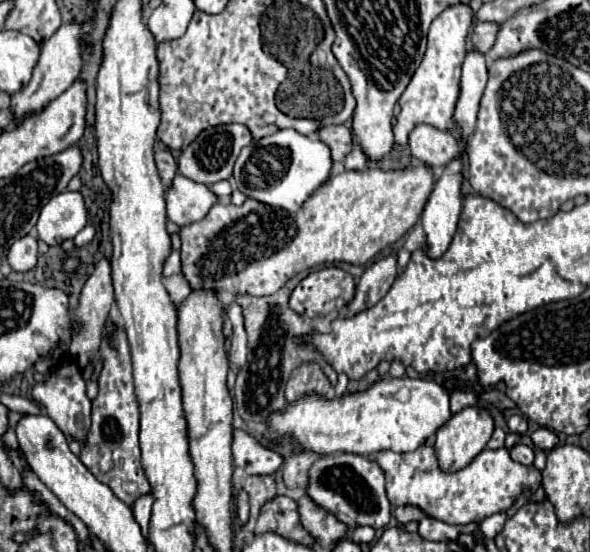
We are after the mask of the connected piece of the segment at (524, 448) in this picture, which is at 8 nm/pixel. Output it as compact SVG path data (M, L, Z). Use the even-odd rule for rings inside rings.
M517 443L511 451L511 459L521 463L521 465L533 465L533 449L525 443Z

